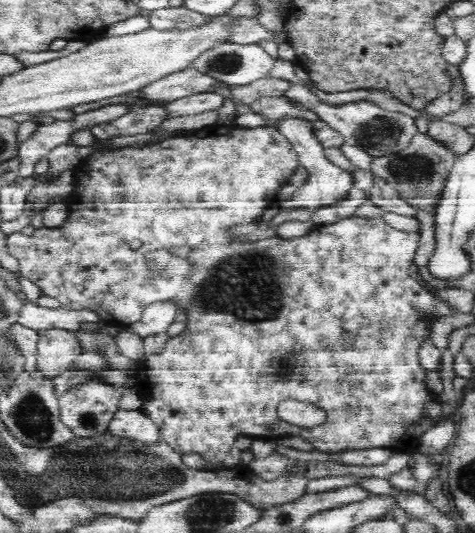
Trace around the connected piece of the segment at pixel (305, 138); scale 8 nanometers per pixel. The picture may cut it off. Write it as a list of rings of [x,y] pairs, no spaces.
[[[291,117],[291,119],[285,119],[285,122],[281,123],[277,129],[292,144],[294,151],[299,156],[300,165],[309,172],[307,183],[301,189],[297,189],[297,193],[295,193],[295,197],[291,201],[280,200],[278,205],[279,212],[289,213],[289,211],[293,211],[298,207],[313,209],[327,207],[335,205],[335,203],[341,204],[341,201],[347,201],[351,197],[351,191],[355,189],[355,177],[353,177],[351,172],[338,168],[326,158],[323,147],[308,129],[306,120]]]

